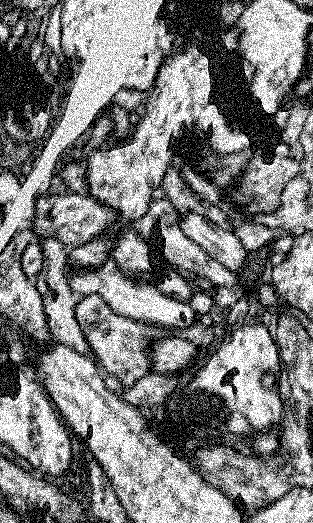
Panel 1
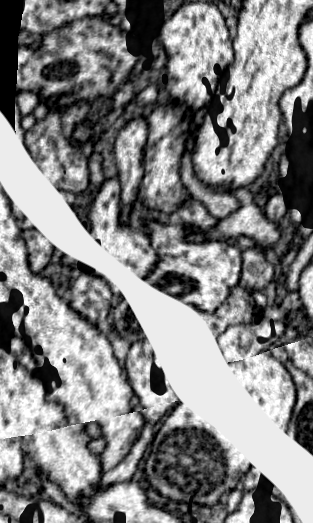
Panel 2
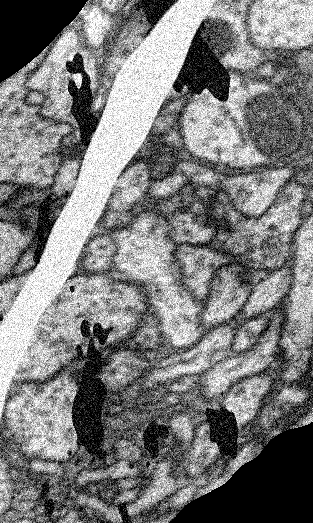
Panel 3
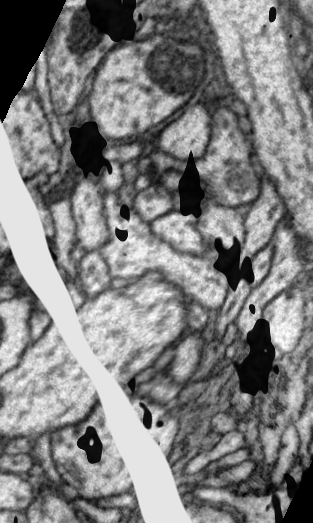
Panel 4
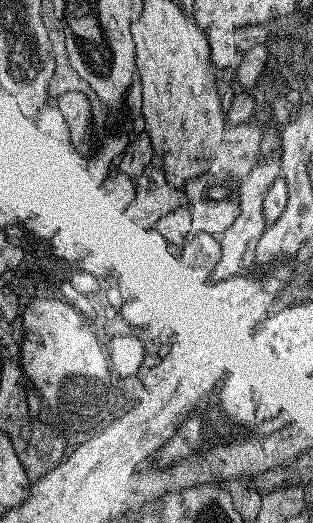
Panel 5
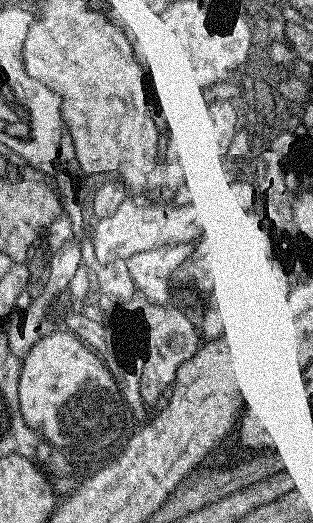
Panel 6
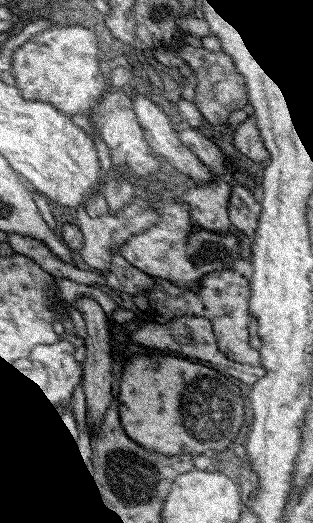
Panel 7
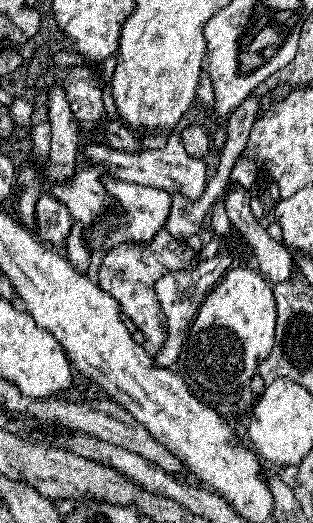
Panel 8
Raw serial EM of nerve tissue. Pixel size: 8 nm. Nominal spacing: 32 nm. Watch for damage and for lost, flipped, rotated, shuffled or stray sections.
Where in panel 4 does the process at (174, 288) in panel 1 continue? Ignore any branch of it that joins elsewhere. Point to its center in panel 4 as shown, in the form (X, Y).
(151, 204)

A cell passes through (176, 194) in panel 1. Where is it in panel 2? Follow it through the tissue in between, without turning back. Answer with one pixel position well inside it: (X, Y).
(275, 207)

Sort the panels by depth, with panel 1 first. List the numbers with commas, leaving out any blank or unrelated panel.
1, 5, 4, 3, 6, 8, 7, 2

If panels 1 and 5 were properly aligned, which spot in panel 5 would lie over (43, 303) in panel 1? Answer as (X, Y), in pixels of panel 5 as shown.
(254, 245)

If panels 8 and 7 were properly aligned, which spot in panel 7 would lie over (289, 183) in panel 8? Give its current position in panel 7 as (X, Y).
(42, 332)

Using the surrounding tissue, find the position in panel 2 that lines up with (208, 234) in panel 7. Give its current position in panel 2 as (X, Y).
(159, 276)

